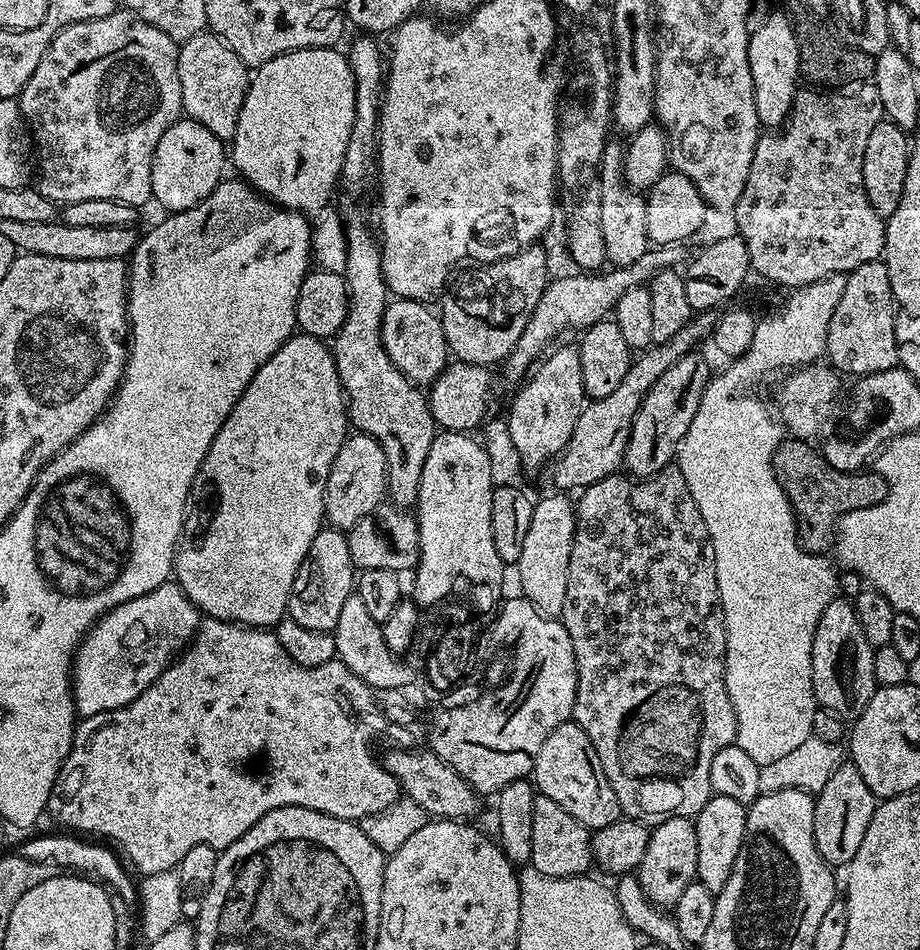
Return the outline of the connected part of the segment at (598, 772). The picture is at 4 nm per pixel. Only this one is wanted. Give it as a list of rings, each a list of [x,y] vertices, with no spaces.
[[[575,722],[559,724],[554,734],[550,734],[546,742],[542,742],[542,750],[538,750],[535,758],[536,765],[532,768],[535,791],[539,795],[551,798],[553,802],[558,802],[558,806],[562,806],[562,810],[566,810],[570,818],[582,822],[589,830],[610,826],[615,820],[621,819],[620,803],[606,778],[606,770],[602,770],[602,762],[598,762],[598,754],[590,738],[586,738],[586,730],[579,728]]]

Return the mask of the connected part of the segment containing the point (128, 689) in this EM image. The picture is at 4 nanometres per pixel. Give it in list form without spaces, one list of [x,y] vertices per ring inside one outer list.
[[[175,582],[158,586],[154,591],[110,610],[88,631],[74,653],[70,679],[77,713],[81,717],[93,716],[113,712],[134,702],[134,698],[145,692],[167,670],[168,665],[191,644],[192,637],[196,635],[196,629],[201,623],[201,613]]]

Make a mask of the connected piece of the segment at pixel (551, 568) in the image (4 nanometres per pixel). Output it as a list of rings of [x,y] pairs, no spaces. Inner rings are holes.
[[[567,495],[548,496],[545,500],[535,501],[532,517],[530,518],[530,530],[526,534],[522,545],[522,558],[514,566],[514,572],[520,579],[519,591],[536,607],[538,614],[553,618],[562,617],[562,606],[566,606],[566,578],[570,578],[570,546],[574,542],[576,533],[576,509],[573,501],[567,500]]]

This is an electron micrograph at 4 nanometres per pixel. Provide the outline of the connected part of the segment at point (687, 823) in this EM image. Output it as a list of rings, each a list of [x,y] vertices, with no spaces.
[[[671,816],[659,821],[649,831],[646,854],[642,854],[642,862],[634,875],[651,904],[655,904],[657,908],[672,910],[675,909],[678,898],[682,898],[686,886],[690,886],[696,880],[697,866],[698,834],[695,819]]]

